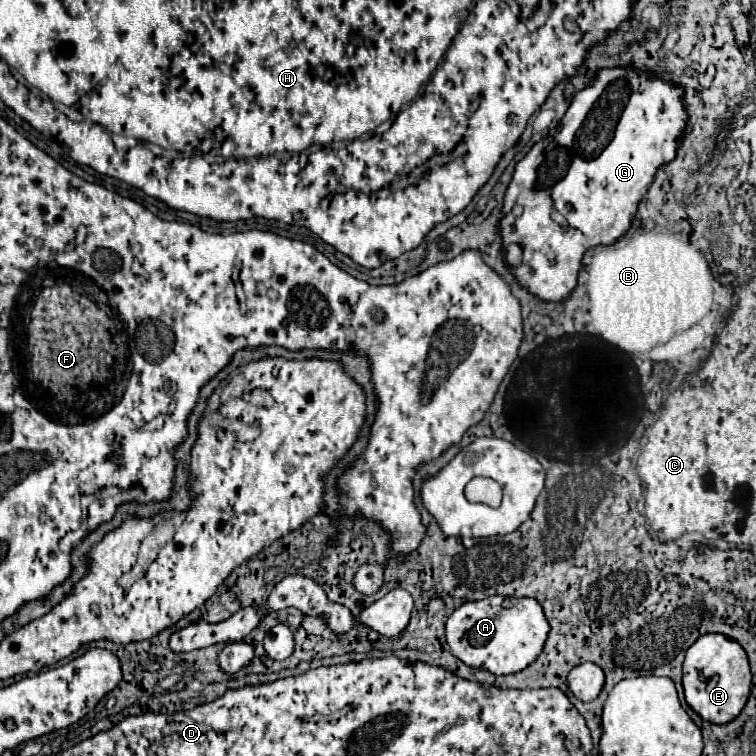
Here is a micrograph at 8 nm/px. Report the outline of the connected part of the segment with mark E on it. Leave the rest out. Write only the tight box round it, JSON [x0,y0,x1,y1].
[684,634,750,722]

